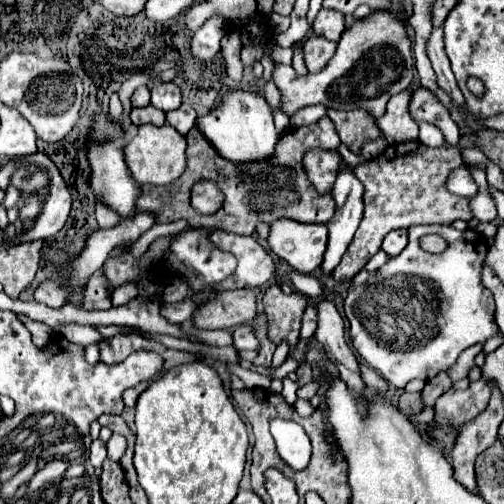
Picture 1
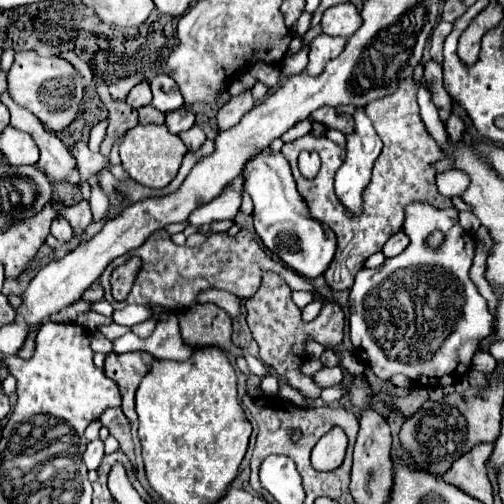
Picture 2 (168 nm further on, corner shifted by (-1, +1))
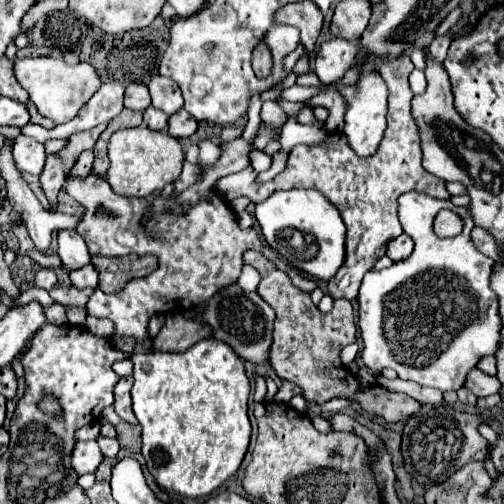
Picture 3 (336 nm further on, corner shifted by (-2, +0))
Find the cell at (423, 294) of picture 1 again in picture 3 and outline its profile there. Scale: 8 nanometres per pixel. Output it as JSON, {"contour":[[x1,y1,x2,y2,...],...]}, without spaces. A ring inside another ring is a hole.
{"contour":[[404,193,400,197,400,223,406,235,416,243,414,253,406,261,398,261,382,271,368,271,362,279,358,303,360,303,360,333,364,341,362,361,372,373,380,373,390,367,400,379,414,381,424,387,436,387,440,391,458,391,464,385,466,373,476,367,482,357,496,355,500,347,502,319,498,311,498,297,490,289,490,275,494,271,494,261,482,255,470,237,474,227,472,215,466,207,456,207,450,201,438,201,422,193],[450,209,464,219,464,231,454,239,440,239,432,231,432,211]]}

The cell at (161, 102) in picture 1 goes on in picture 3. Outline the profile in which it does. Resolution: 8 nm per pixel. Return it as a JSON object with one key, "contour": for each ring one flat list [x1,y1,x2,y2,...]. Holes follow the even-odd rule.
{"contour":[[156,75,148,83,148,89,150,89,150,95,152,95,152,107,162,109,168,115,182,109,182,105,184,105,182,93,180,93,178,85,174,85,174,81,170,81,162,75]]}

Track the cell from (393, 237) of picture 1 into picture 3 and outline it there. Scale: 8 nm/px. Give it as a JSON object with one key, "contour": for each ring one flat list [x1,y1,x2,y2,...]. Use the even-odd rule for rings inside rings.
{"contour":[[402,233,400,237,396,237,396,239,392,239,392,241,388,243,388,253,386,253,386,255,388,255,392,261,402,261,402,259,410,257,412,251,414,251,412,239,410,239,406,233]]}

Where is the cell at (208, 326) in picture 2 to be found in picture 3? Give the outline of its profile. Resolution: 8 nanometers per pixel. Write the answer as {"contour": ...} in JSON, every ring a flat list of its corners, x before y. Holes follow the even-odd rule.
{"contour":[[166,315,166,323,152,339,156,351,186,351,190,345,210,337,210,327,182,315]]}

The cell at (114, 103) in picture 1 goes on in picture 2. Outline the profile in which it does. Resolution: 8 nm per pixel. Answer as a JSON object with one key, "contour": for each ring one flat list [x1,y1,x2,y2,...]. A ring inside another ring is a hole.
{"contour":[[105,118,103,122,99,122,99,124,95,124,91,128,91,140,89,140,89,150,91,152,99,152,99,146,103,142,103,138,105,138,105,132,107,132,107,124,109,124,109,120]]}

